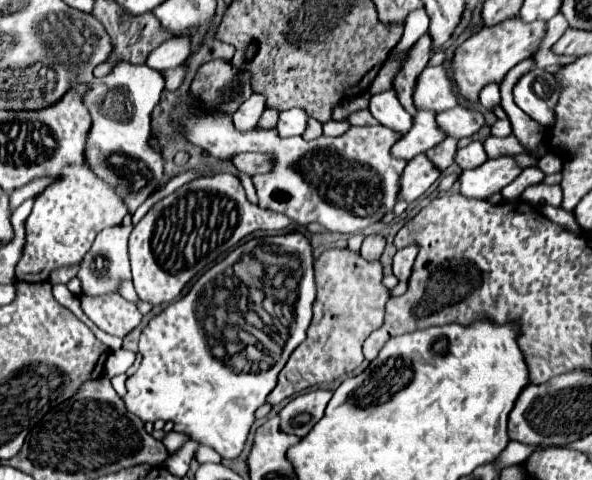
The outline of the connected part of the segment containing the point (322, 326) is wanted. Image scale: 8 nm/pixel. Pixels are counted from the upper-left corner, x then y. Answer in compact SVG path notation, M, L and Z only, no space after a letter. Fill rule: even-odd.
M349 248L325 250L315 260L317 298L313 304L313 320L307 328L305 342L295 348L295 354L291 354L283 368L283 374L279 374L275 390L267 398L271 406L309 386L341 378L361 366L361 346L373 330L381 328L385 302L389 300L389 290L381 284L381 278L383 268L379 262L367 262Z

